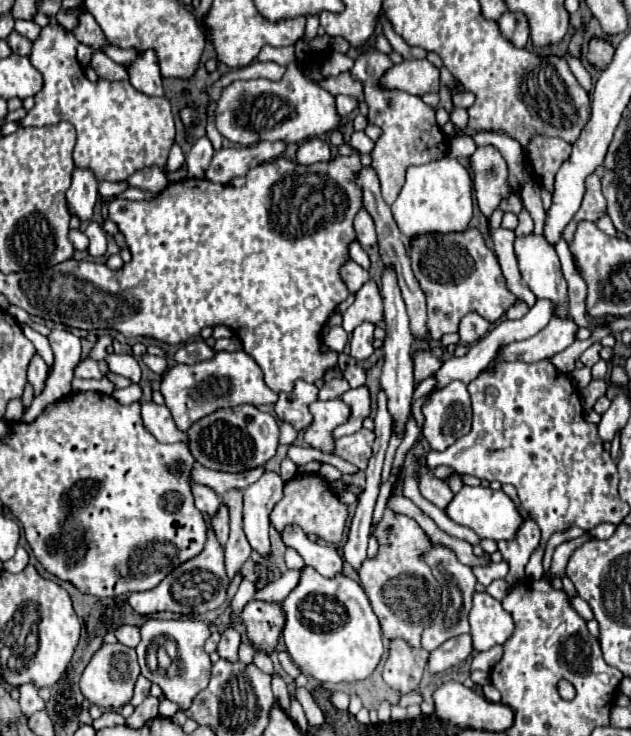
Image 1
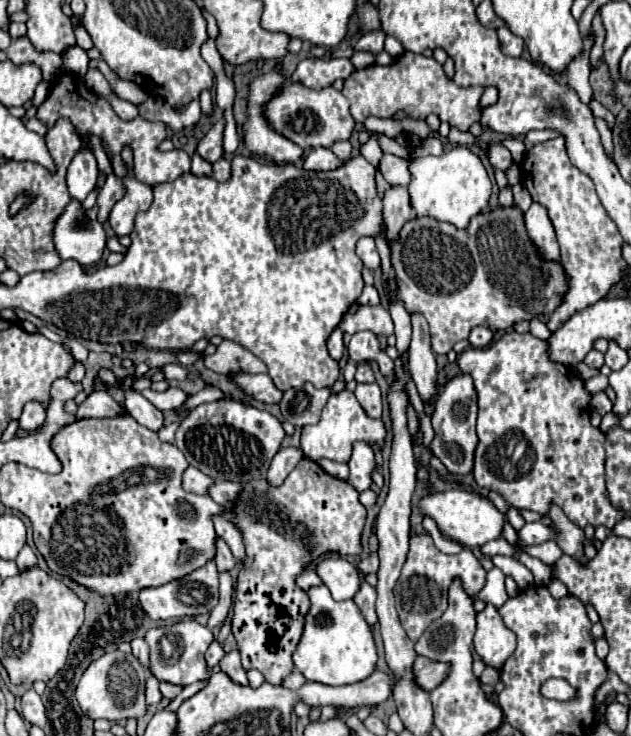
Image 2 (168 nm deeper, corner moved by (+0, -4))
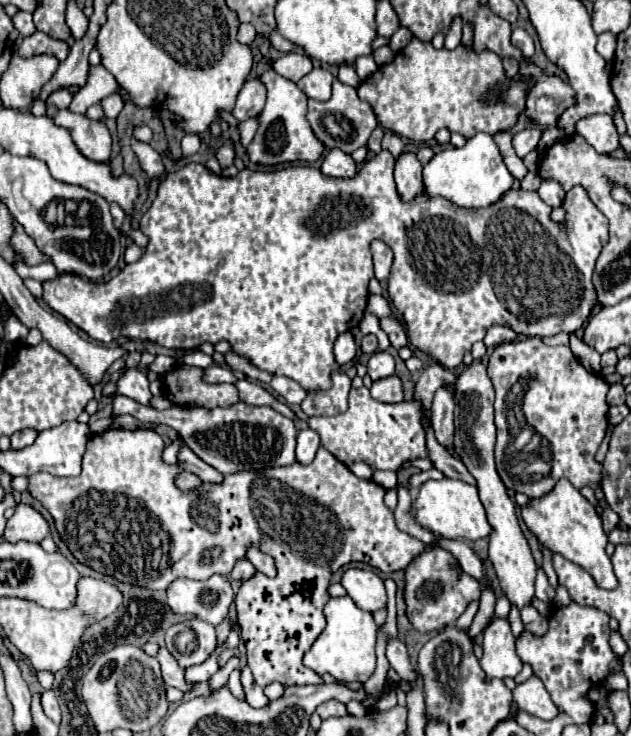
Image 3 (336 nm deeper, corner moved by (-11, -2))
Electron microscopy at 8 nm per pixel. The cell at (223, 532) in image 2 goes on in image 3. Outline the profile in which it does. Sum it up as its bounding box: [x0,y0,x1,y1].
[246,548,276,576]

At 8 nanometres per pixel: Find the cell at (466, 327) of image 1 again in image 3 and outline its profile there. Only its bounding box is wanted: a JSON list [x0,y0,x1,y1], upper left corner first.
[484,326,518,348]

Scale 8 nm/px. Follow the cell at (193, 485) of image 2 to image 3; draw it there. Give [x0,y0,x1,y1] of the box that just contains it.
[176,472,202,490]

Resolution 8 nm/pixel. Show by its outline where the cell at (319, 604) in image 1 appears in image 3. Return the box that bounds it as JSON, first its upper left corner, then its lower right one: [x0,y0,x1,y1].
[304,596,378,682]

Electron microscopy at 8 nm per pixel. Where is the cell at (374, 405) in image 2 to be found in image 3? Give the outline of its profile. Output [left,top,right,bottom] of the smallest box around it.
[370,376,402,404]

